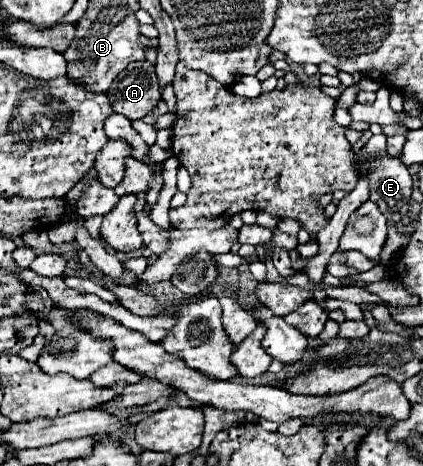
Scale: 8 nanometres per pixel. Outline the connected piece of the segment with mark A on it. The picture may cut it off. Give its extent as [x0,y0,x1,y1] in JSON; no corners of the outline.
[108,61,160,121]

